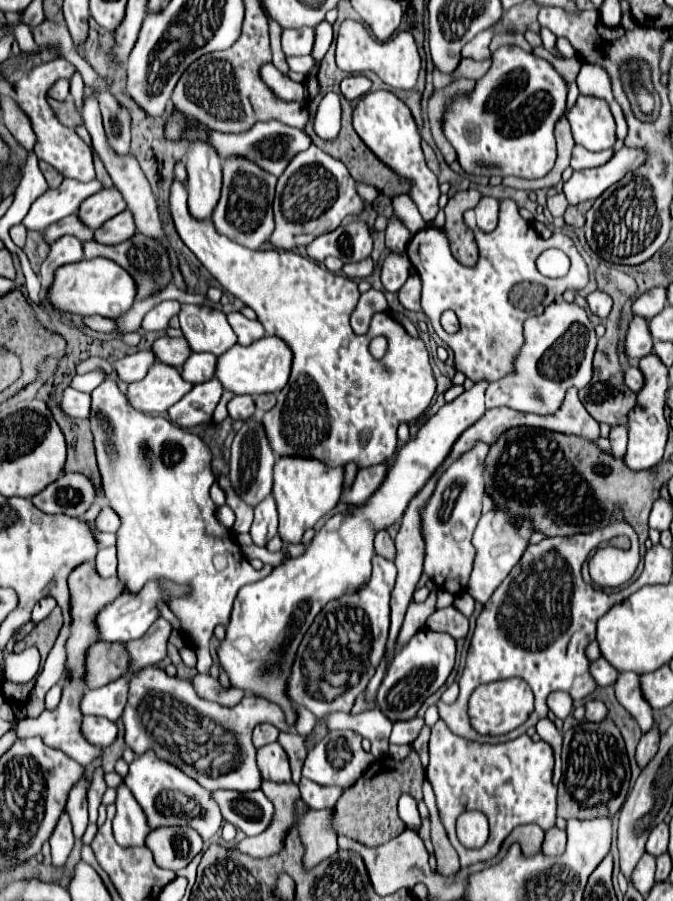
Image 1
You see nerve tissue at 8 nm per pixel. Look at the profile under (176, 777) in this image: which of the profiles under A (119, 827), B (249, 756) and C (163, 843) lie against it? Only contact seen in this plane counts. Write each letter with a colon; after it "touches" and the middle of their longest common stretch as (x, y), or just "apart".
A: touches (138, 805)
B: touches (176, 767)
C: touches (180, 826)

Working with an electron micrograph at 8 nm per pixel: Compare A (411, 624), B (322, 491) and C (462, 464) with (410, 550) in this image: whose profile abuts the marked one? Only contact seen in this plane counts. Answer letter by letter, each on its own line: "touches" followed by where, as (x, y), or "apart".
A: touches (400, 626)
B: apart
C: touches (420, 524)

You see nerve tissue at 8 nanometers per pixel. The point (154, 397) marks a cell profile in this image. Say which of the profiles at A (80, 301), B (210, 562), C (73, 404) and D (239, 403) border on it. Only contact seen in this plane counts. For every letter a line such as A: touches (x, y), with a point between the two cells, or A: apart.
A: apart
B: touches (141, 411)
C: apart
D: apart

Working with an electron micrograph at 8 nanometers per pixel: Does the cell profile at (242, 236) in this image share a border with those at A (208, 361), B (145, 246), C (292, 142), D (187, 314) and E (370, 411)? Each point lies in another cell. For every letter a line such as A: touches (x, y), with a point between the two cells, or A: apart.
A: apart
B: apart
C: touches (253, 162)
D: apart
E: touches (233, 239)

